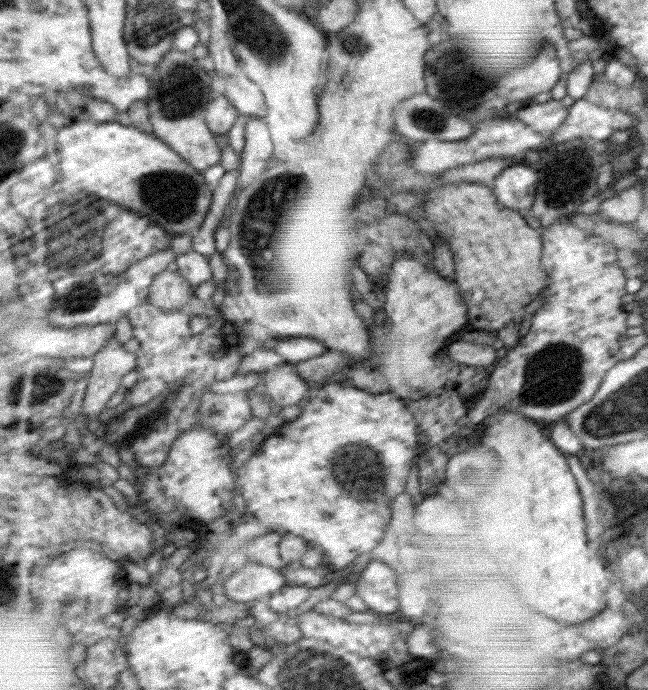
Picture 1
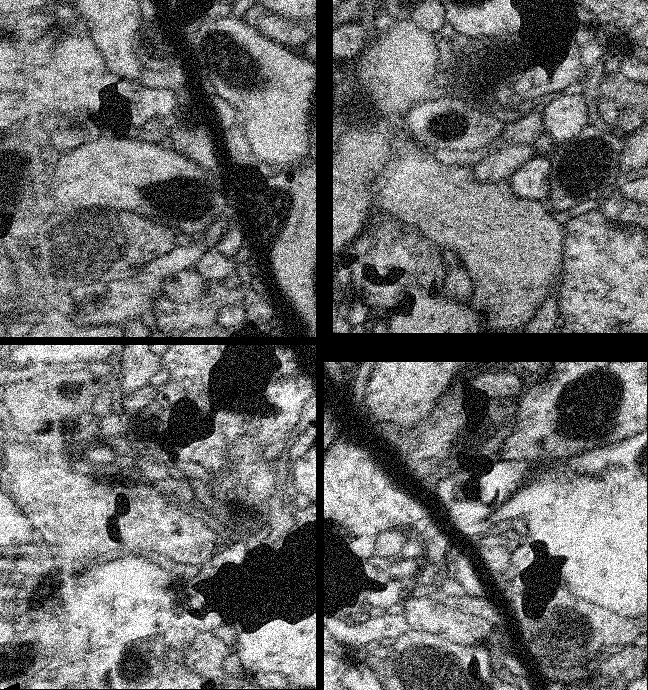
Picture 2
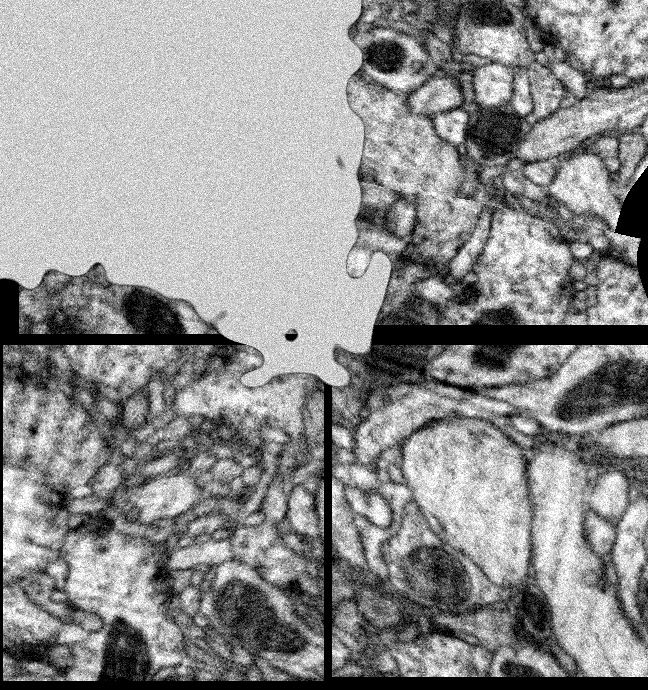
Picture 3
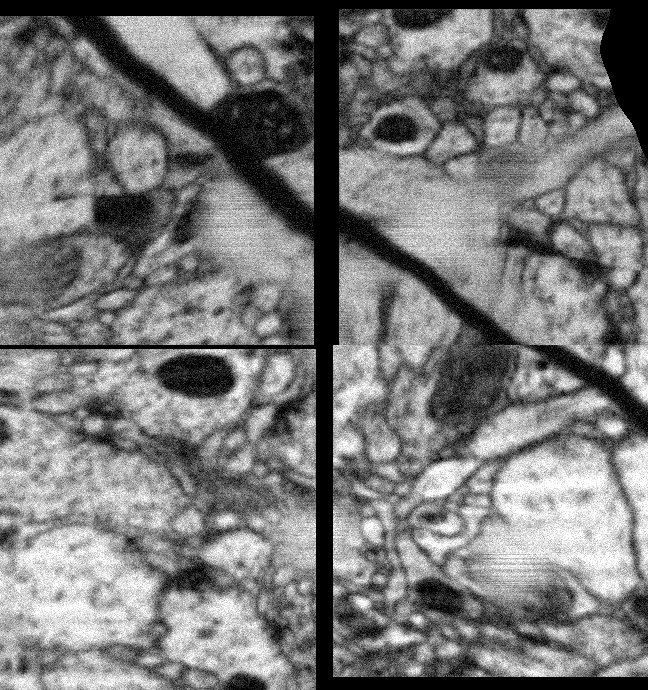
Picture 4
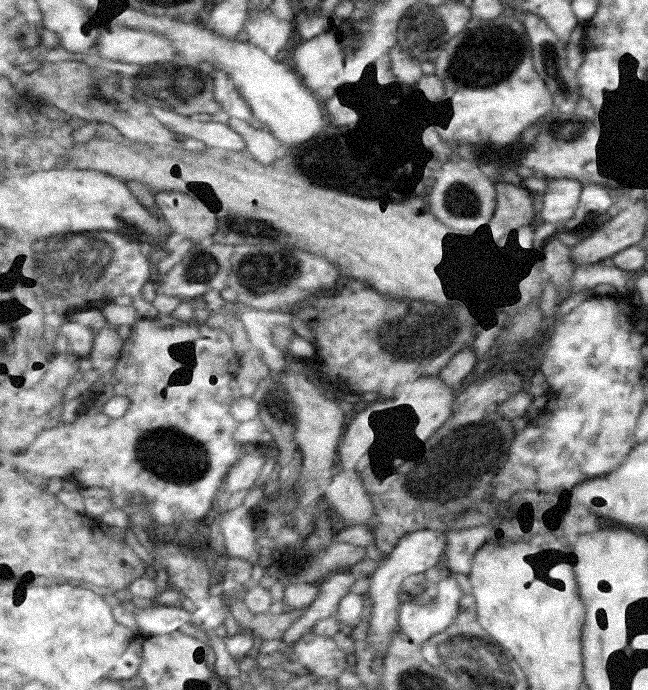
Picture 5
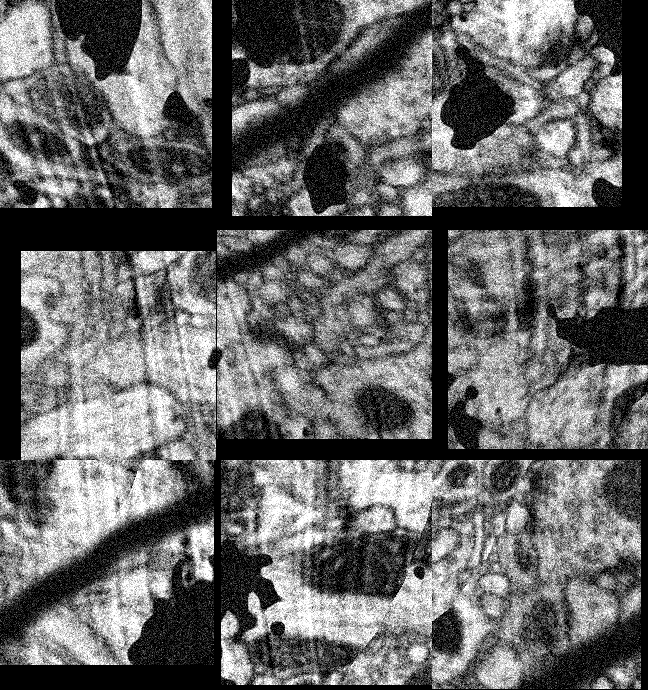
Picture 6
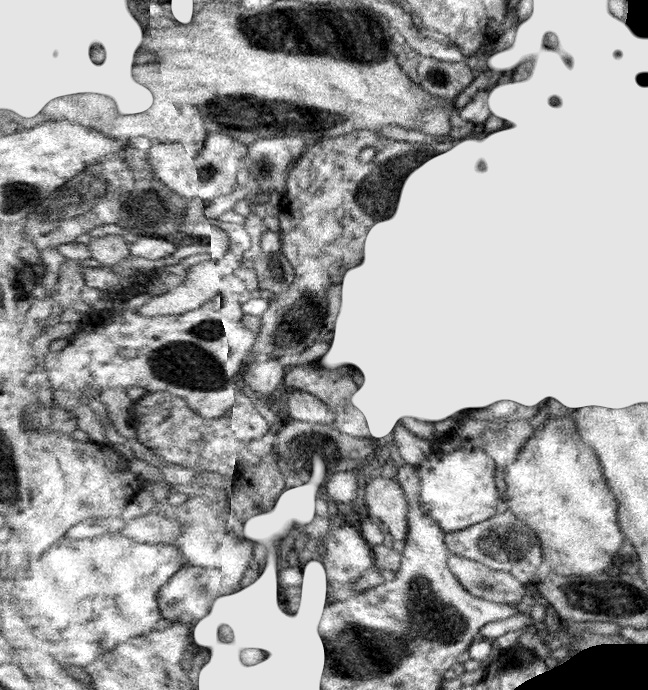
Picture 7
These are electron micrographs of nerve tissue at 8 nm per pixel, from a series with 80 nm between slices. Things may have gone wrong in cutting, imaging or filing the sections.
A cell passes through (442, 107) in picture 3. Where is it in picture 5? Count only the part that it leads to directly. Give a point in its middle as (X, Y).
(515, 210)

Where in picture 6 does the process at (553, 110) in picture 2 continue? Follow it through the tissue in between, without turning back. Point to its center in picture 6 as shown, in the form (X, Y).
(614, 98)

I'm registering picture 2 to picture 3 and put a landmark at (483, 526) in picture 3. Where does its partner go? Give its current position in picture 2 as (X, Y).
(614, 571)

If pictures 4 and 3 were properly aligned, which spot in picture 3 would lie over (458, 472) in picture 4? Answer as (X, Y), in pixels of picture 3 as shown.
(379, 439)

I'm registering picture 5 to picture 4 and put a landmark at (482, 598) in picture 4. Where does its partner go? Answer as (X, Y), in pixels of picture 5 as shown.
(453, 689)

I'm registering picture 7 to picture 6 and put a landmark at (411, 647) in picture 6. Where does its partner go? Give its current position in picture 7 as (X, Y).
(363, 149)

